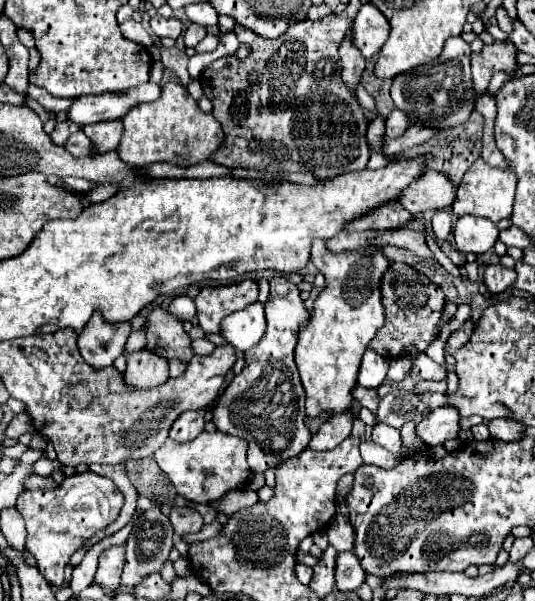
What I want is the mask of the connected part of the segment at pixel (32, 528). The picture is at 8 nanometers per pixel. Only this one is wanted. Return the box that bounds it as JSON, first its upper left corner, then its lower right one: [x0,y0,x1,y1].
[16,472,124,584]

